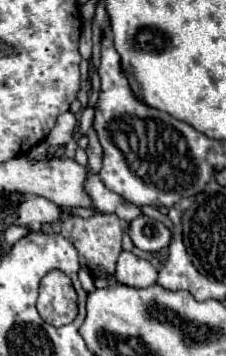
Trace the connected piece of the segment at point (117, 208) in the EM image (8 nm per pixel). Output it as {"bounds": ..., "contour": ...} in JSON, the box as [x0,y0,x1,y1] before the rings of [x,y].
{"bounds":[84,176,140,222],"contour":[[[90,176],[88,182],[84,184],[86,192],[90,194],[92,202],[94,202],[94,210],[102,212],[102,214],[116,214],[118,218],[130,222],[132,218],[140,216],[140,208],[128,200],[124,200],[122,196],[114,194],[112,190],[108,190],[102,180],[96,176]]]}

